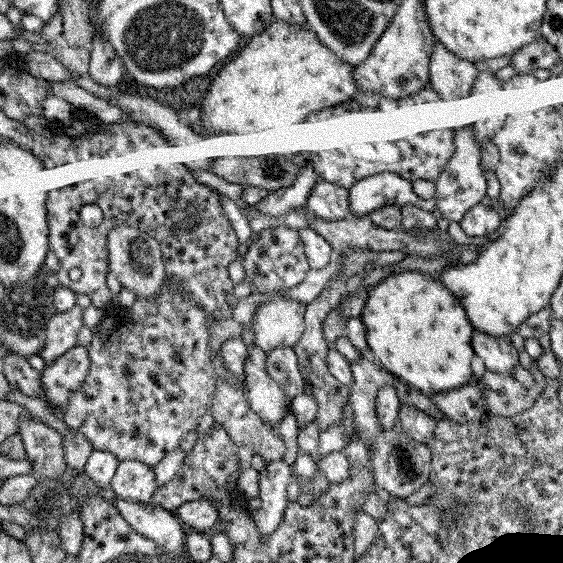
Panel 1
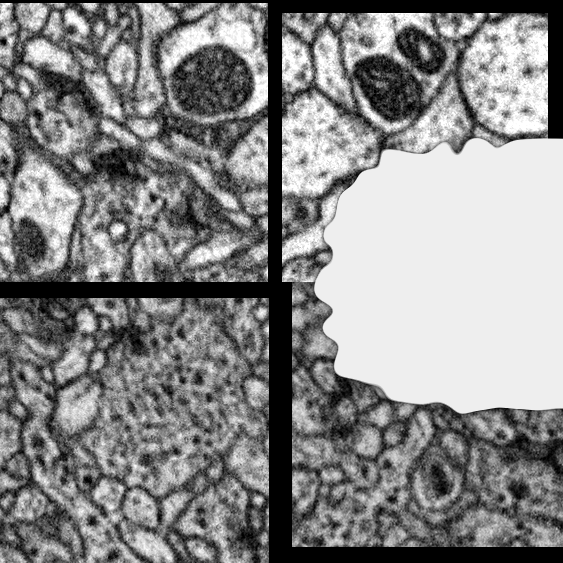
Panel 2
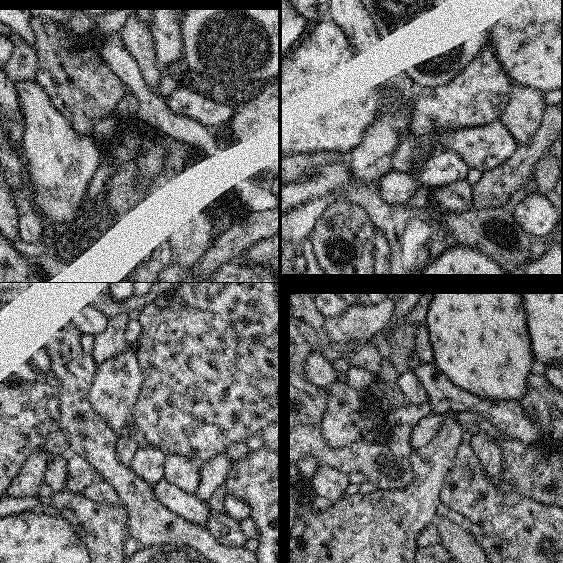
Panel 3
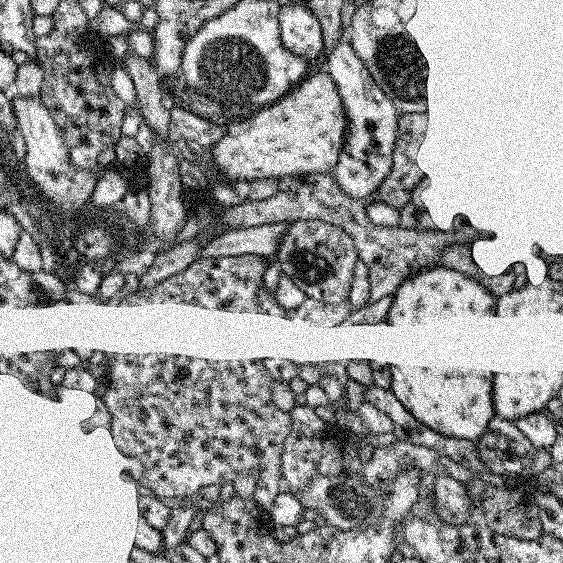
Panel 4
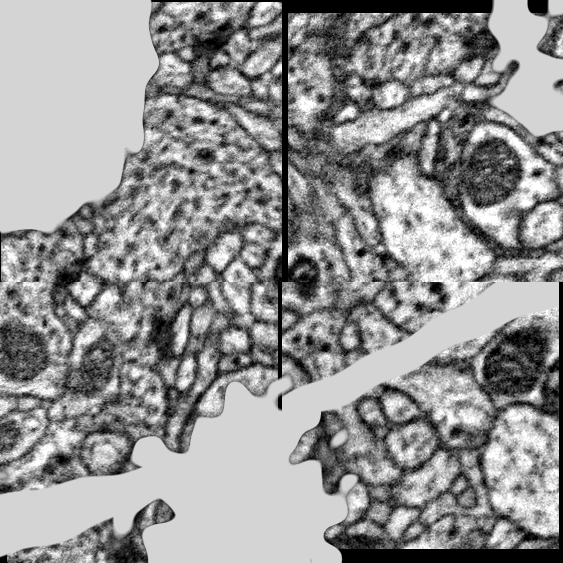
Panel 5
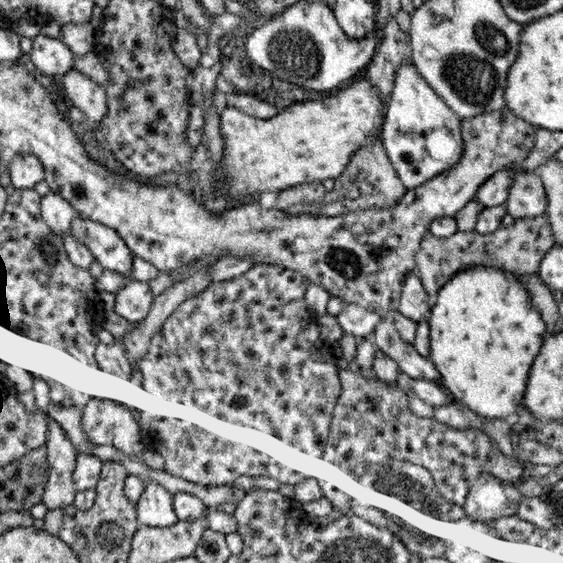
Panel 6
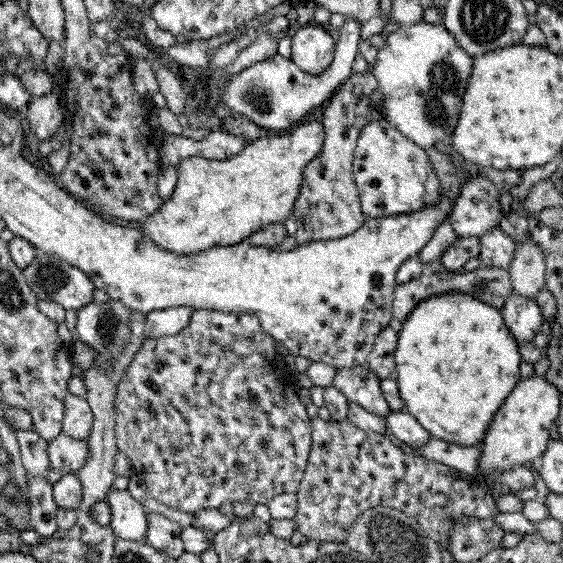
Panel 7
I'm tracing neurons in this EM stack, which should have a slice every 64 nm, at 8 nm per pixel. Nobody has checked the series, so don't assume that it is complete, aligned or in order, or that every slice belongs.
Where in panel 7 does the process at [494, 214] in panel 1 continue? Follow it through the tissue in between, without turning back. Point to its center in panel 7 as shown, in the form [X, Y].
[522, 316]

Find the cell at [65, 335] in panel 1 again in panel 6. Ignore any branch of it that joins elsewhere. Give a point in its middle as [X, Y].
[112, 359]

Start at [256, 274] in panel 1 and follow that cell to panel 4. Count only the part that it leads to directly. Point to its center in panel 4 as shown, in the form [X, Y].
[320, 258]

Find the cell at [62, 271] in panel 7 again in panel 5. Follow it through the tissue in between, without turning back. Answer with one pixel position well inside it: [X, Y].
[264, 58]

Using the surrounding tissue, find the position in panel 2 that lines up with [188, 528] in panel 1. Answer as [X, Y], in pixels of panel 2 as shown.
[193, 562]

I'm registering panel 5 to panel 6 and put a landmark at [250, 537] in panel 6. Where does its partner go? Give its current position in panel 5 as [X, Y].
[33, 237]

